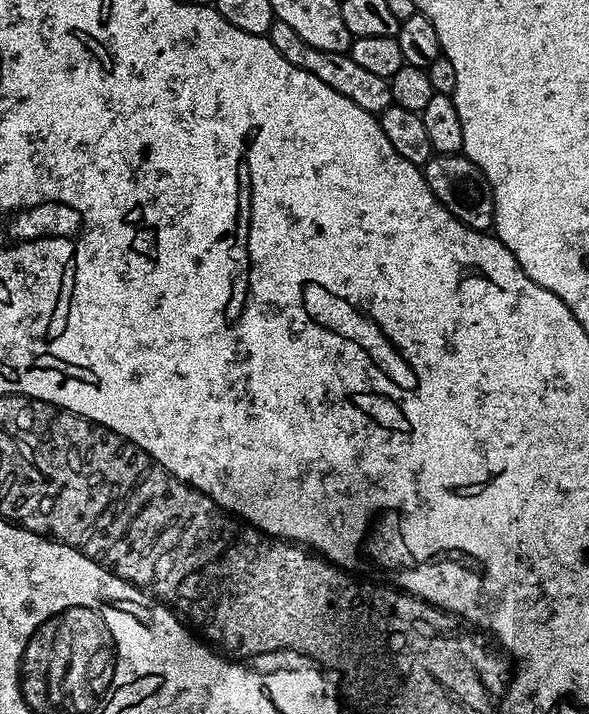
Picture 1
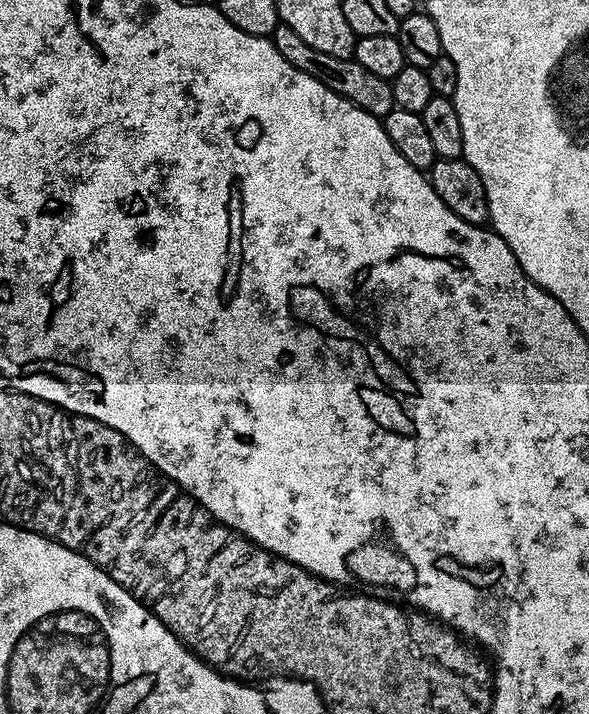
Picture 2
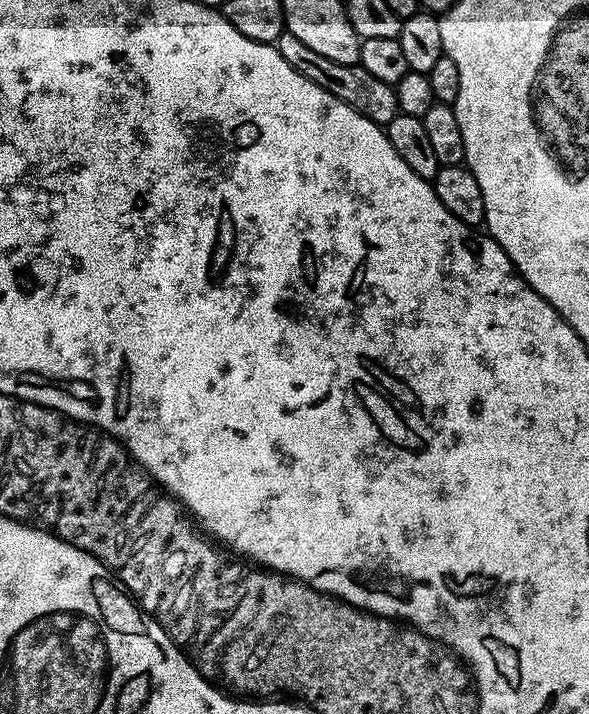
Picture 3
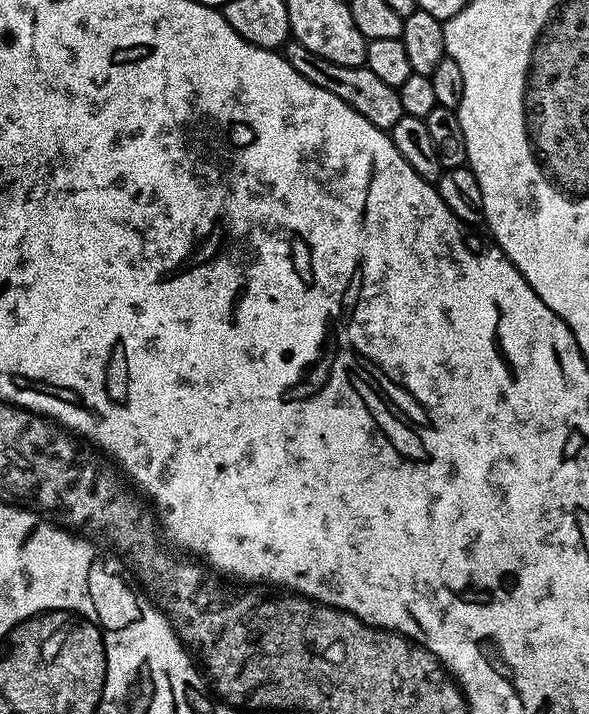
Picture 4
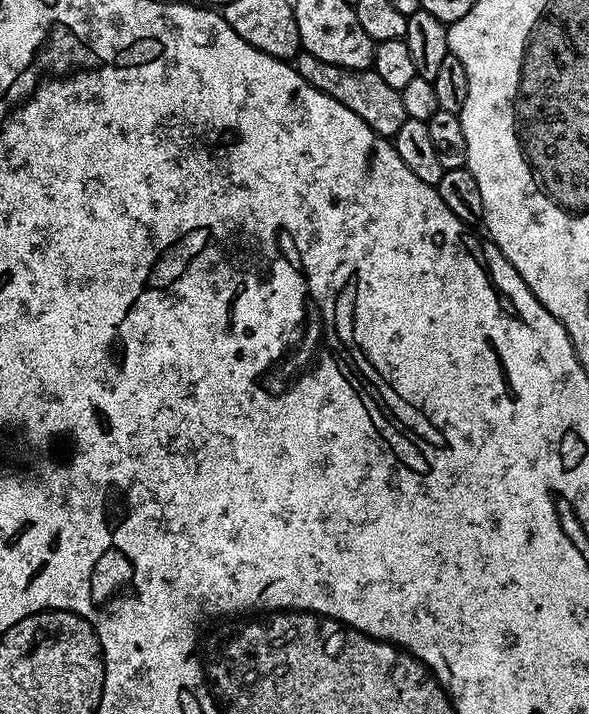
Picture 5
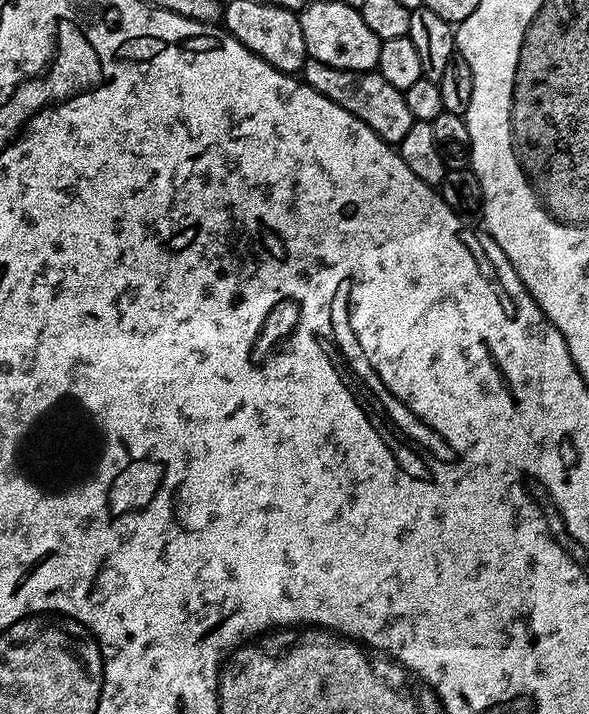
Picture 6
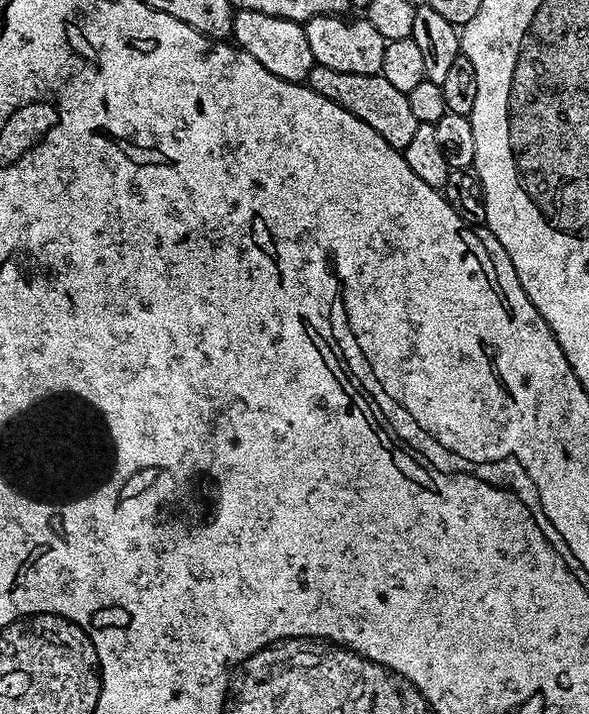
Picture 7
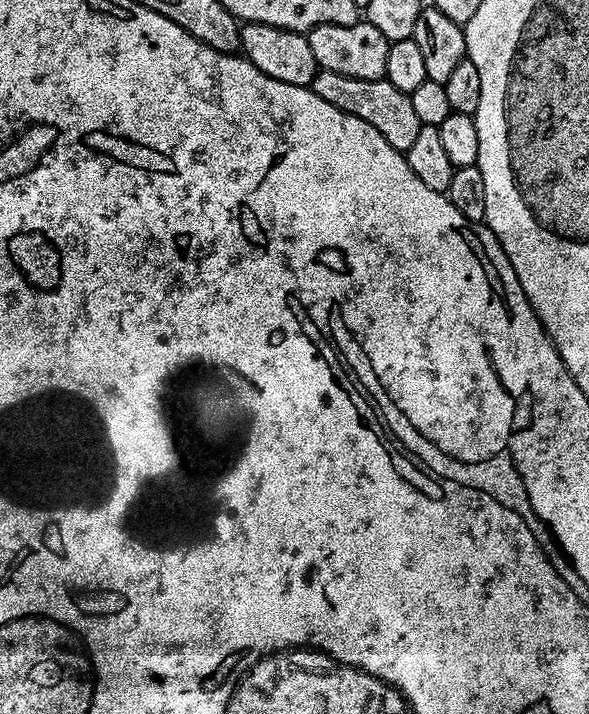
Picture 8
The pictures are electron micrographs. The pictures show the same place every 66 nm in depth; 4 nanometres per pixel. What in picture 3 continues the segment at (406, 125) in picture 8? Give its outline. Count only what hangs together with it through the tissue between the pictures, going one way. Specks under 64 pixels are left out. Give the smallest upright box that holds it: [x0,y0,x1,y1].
[275,30,400,126]

